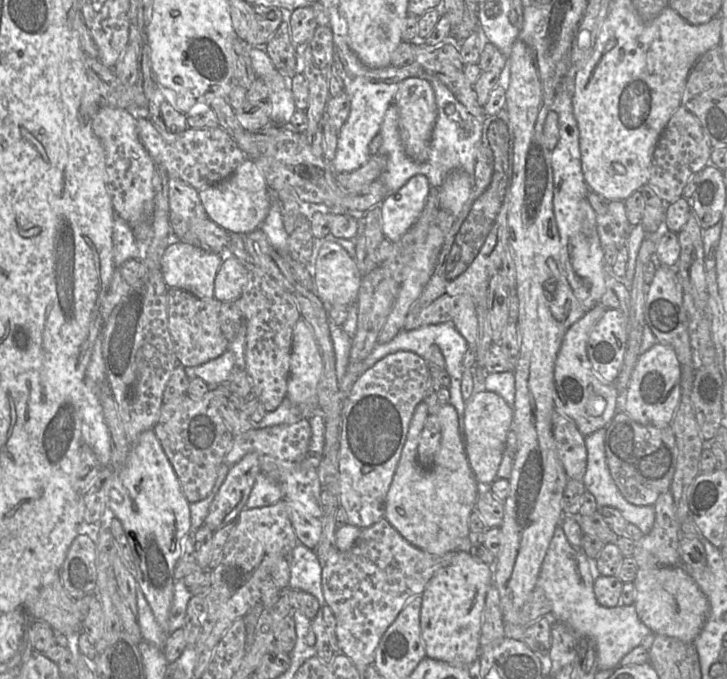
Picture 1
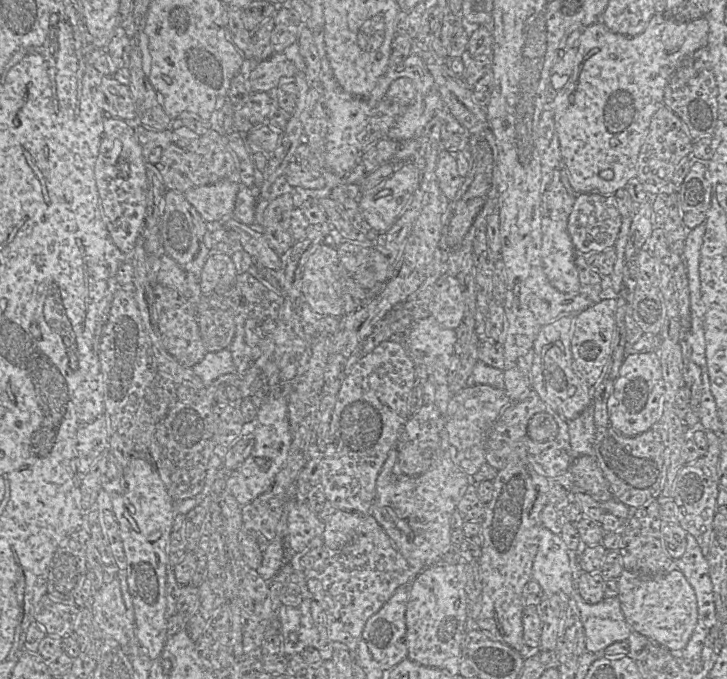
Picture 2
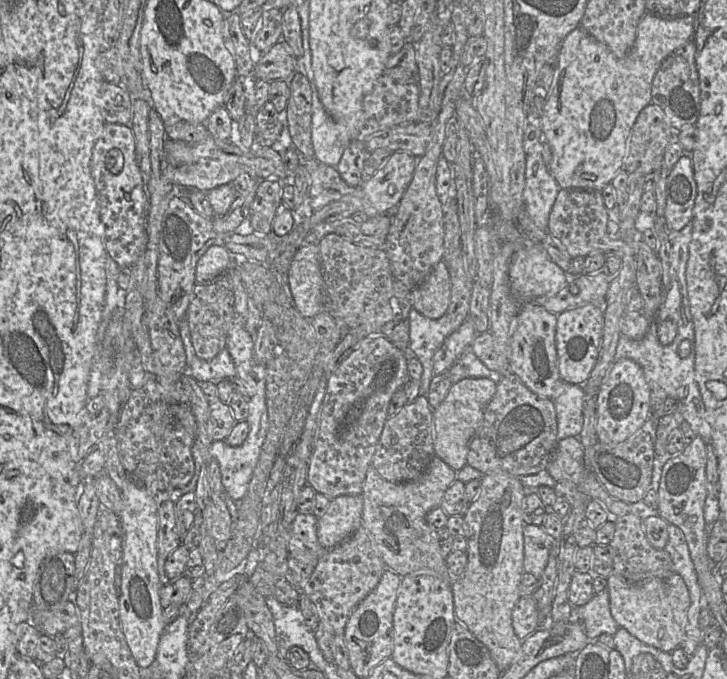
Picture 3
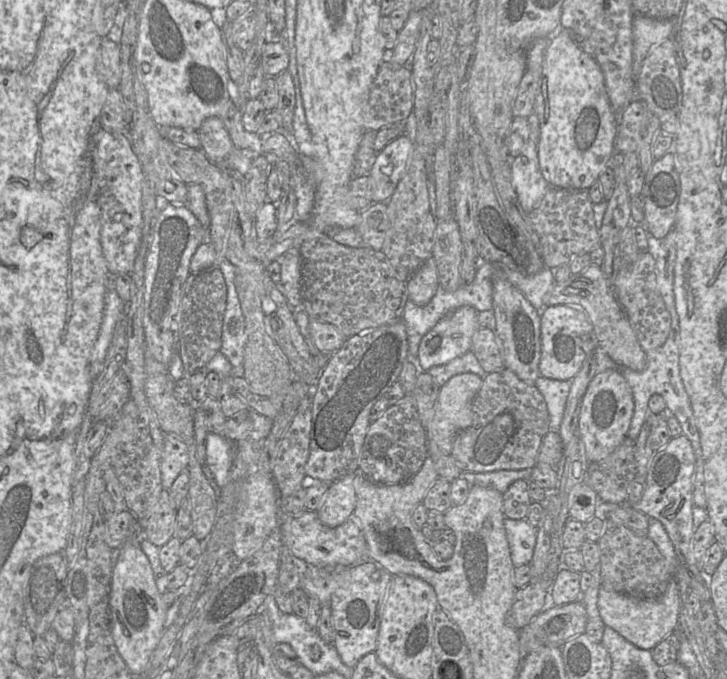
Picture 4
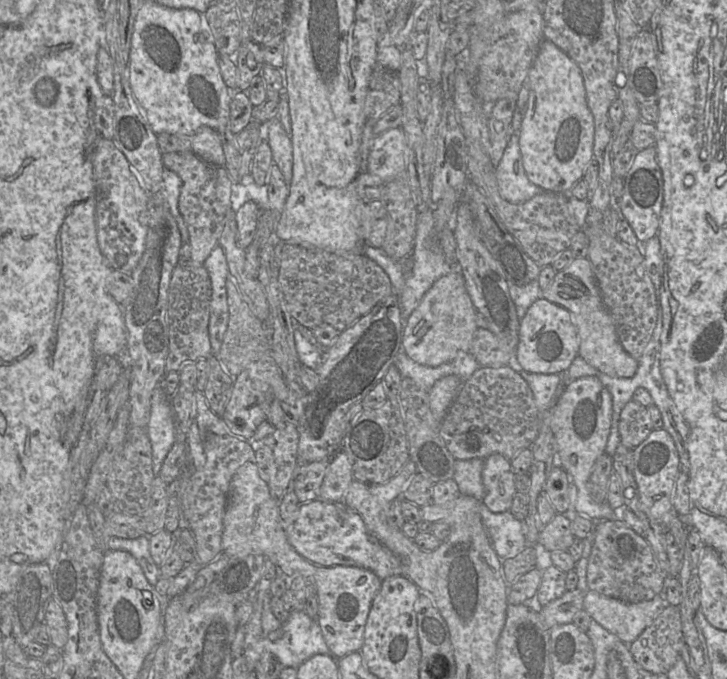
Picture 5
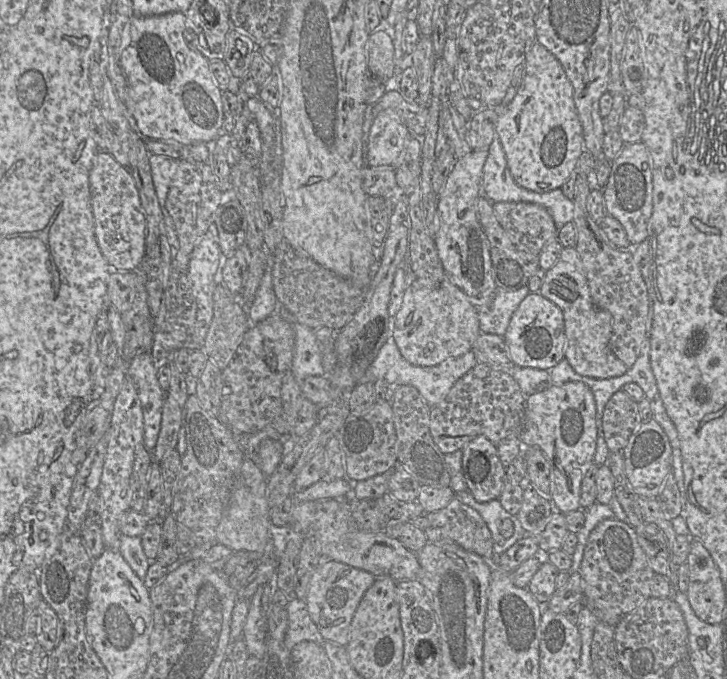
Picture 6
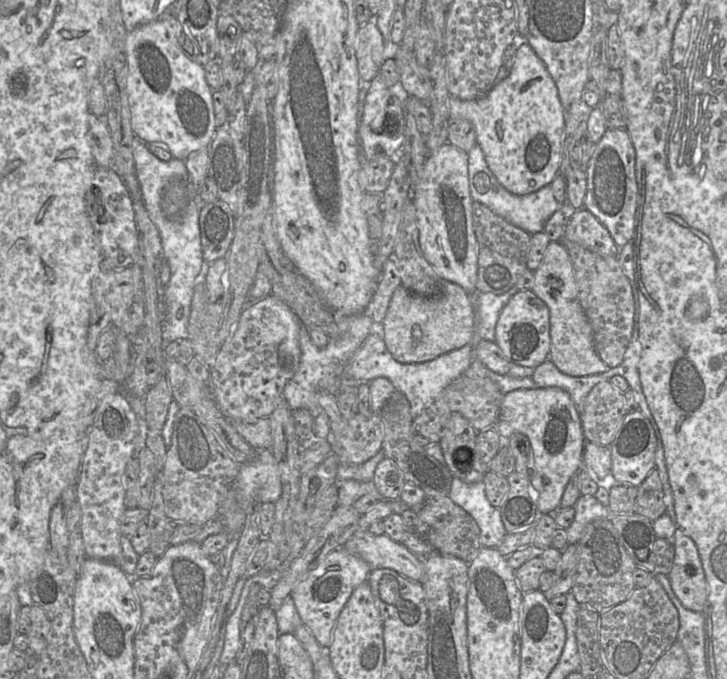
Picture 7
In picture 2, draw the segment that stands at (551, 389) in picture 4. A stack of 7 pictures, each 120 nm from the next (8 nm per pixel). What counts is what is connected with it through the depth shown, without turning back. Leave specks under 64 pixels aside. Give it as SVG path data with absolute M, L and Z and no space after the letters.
M593 406L587 407L578 417L568 421L568 425L573 459L582 455L595 456Z

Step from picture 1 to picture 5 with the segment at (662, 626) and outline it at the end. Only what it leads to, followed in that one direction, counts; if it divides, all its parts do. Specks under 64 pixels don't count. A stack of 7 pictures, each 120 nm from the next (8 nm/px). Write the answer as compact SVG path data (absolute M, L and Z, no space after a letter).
M588 590L583 609L593 620L629 645L653 622L666 604L661 595L650 601L631 604Z

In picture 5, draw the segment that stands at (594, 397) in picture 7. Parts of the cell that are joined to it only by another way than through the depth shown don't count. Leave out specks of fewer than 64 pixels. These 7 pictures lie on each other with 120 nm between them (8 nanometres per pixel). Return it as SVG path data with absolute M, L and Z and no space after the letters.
M629 401L620 413L618 424L621 444L629 448L637 447L655 429L648 409Z

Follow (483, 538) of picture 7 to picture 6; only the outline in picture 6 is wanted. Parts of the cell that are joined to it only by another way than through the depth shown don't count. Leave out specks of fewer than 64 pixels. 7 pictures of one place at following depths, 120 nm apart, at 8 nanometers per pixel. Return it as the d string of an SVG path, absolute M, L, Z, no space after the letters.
M468 490L455 493L455 497L460 502L470 506L481 515L492 534L494 555L501 555L526 534L519 520L508 513L498 500L480 503L476 501Z

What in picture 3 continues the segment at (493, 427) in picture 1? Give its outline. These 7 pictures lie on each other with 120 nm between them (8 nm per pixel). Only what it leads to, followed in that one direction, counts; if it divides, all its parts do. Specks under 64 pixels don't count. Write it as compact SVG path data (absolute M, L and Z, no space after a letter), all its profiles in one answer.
M465 378L454 384L445 399L434 409L434 452L455 471L467 465L469 443L482 424L484 412L496 392L496 383L489 378Z

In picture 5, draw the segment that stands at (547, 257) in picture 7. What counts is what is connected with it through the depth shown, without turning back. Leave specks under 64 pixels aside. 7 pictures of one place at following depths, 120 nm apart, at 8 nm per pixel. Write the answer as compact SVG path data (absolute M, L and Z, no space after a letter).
M576 257L568 266L557 271L551 285L542 291L542 297L564 307L572 315L580 338L578 356L612 377L633 377L636 374L639 364L619 341L615 321L602 301L592 265L587 258Z

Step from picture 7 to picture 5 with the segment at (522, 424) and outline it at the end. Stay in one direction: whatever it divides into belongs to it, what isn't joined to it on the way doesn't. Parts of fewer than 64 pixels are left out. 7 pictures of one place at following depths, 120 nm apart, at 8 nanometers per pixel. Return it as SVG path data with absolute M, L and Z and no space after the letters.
M595 376L569 381L558 394L542 423L549 425L557 444L553 466L563 470L576 488L573 512L595 521L619 519L619 511L607 503L597 503L589 491L589 478L596 460L605 453L612 424L612 398L608 389Z

